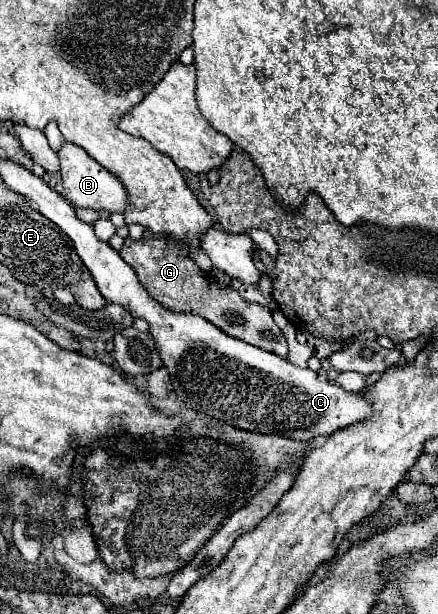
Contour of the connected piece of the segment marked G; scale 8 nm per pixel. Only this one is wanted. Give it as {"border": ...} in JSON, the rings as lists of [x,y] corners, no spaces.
{"border":[[[126,238],[124,246],[120,250],[120,256],[134,268],[138,280],[146,288],[146,292],[158,300],[162,306],[172,308],[176,312],[192,312],[198,314],[212,324],[216,324],[220,330],[224,330],[228,336],[234,336],[246,344],[258,346],[262,350],[268,350],[280,358],[288,358],[288,344],[282,334],[282,330],[274,324],[272,312],[266,306],[246,302],[236,290],[230,286],[220,286],[210,274],[202,272],[196,262],[188,256],[184,256],[174,240],[168,238],[144,238],[144,240],[132,240]]]}

